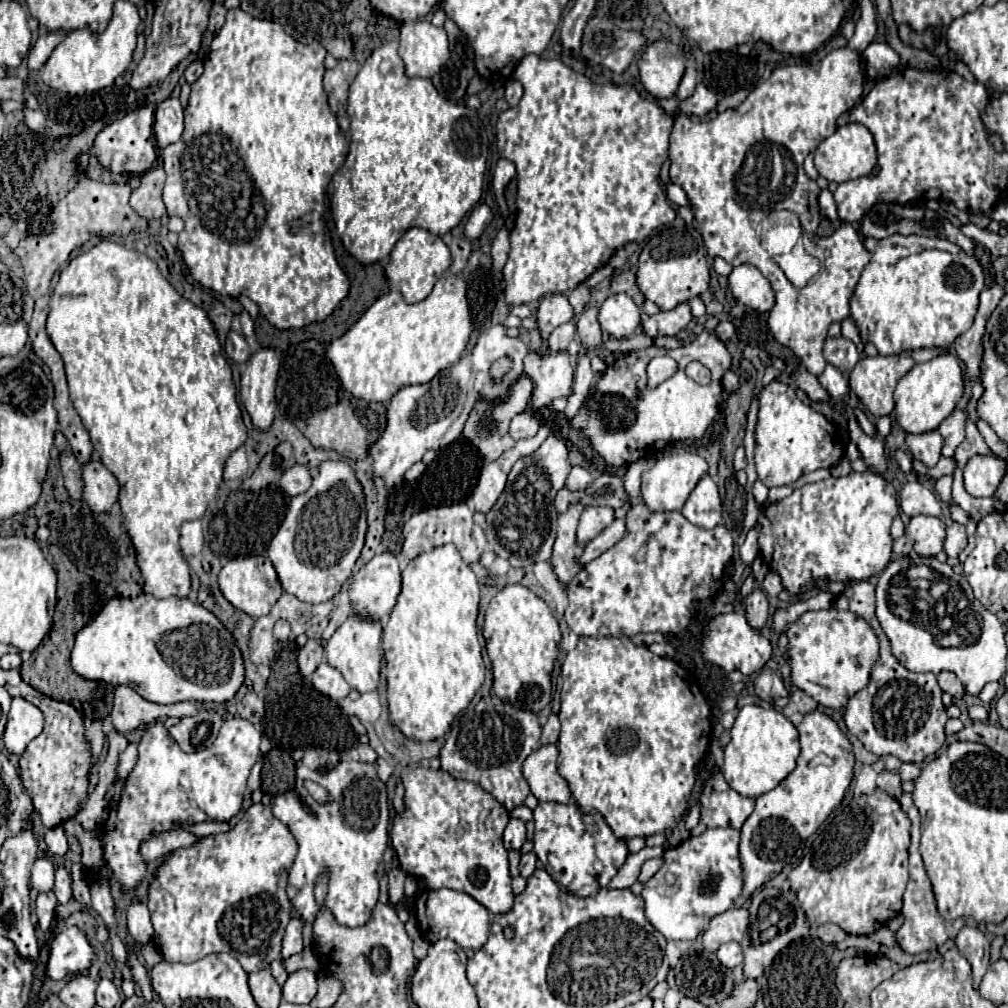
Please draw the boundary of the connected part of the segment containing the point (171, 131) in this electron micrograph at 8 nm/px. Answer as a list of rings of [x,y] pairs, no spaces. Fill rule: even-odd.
[[[169,97],[157,107],[153,131],[155,131],[155,139],[157,139],[159,149],[163,149],[171,143],[177,143],[181,139],[181,133],[183,133],[183,107],[181,107],[179,99]]]

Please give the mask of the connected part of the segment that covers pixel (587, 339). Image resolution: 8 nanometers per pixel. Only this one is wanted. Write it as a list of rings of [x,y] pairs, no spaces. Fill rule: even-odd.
[[[585,309],[577,321],[577,335],[587,349],[595,349],[603,343],[603,333],[597,321],[597,309]]]

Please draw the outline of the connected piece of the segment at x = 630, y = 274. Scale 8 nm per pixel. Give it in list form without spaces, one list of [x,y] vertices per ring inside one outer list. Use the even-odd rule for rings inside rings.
[[[633,267],[623,269],[619,275],[615,275],[611,279],[611,291],[631,295],[639,307],[643,307],[643,303],[645,303],[645,297],[643,297],[643,293],[639,291],[639,287],[635,283],[635,269]]]

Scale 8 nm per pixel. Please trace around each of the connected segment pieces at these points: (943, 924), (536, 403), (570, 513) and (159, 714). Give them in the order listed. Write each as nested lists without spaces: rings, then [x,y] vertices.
[[[903,793],[901,799],[899,799],[903,811],[907,813],[907,817],[911,819],[911,847],[909,847],[909,885],[907,885],[907,891],[903,895],[903,909],[901,909],[901,915],[905,917],[903,925],[895,931],[895,943],[909,955],[919,955],[919,953],[925,953],[925,951],[933,951],[937,949],[939,945],[943,945],[947,939],[953,939],[957,935],[959,929],[955,929],[949,921],[945,921],[939,911],[937,911],[937,903],[935,903],[935,895],[933,895],[933,889],[931,889],[931,881],[925,873],[925,867],[923,867],[923,859],[919,855],[919,823],[921,823],[921,817],[919,817],[919,811],[917,807],[913,805],[913,799],[909,793]]]
[[[529,349],[523,359],[525,375],[533,381],[533,395],[529,401],[529,411],[549,407],[555,399],[569,397],[573,383],[573,367],[565,351],[541,355]]]
[[[573,503],[557,519],[557,539],[553,543],[553,555],[549,561],[553,565],[557,581],[563,587],[567,587],[571,583],[571,579],[583,569],[583,565],[577,561],[577,557],[581,557],[585,545],[579,545],[579,541],[575,539],[579,515],[583,513],[583,509],[585,507],[581,503]]]
[[[119,685],[115,689],[115,701],[111,711],[111,721],[115,729],[123,735],[137,729],[141,723],[155,723],[165,717],[191,717],[197,713],[195,701],[181,701],[175,705],[157,705],[145,701],[135,689]]]

